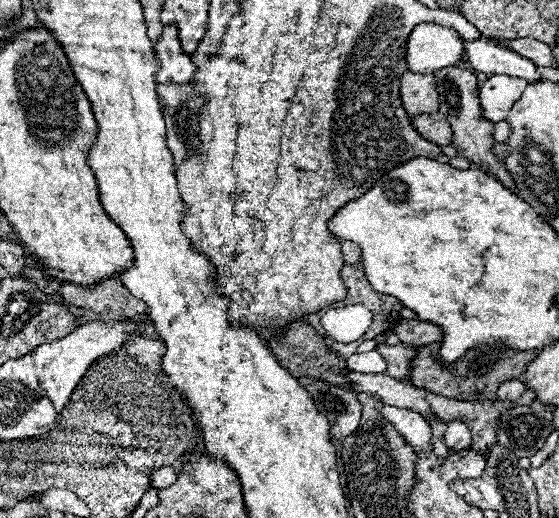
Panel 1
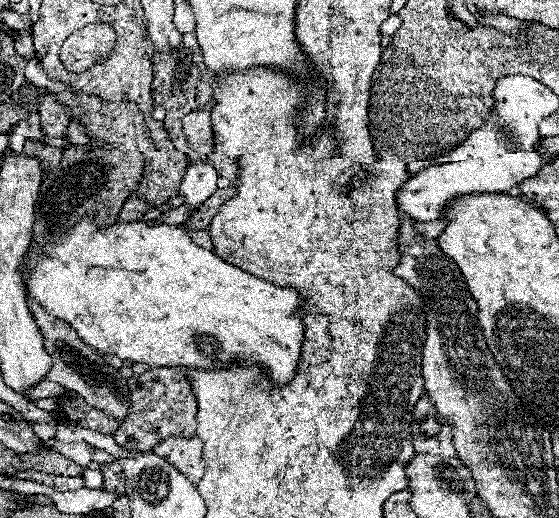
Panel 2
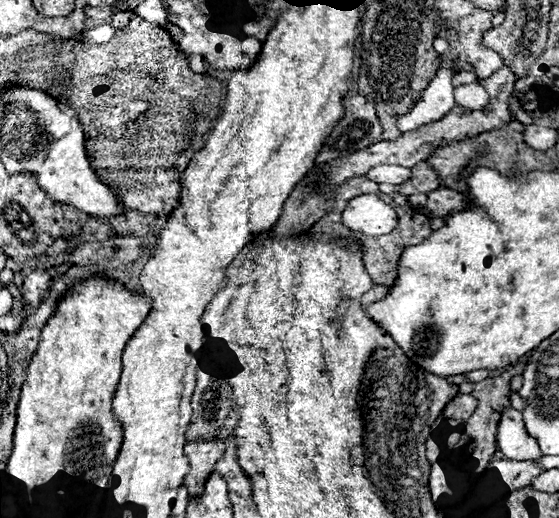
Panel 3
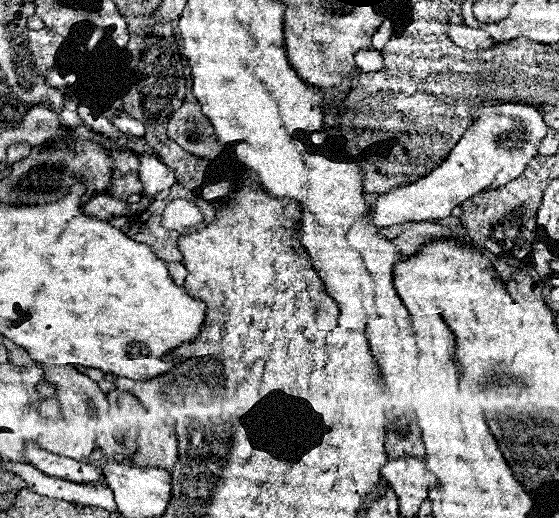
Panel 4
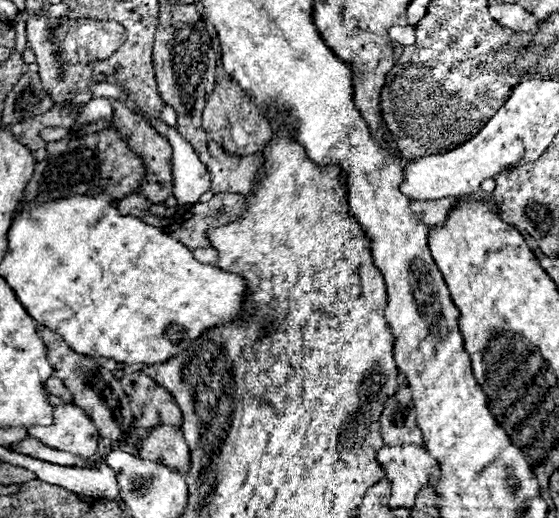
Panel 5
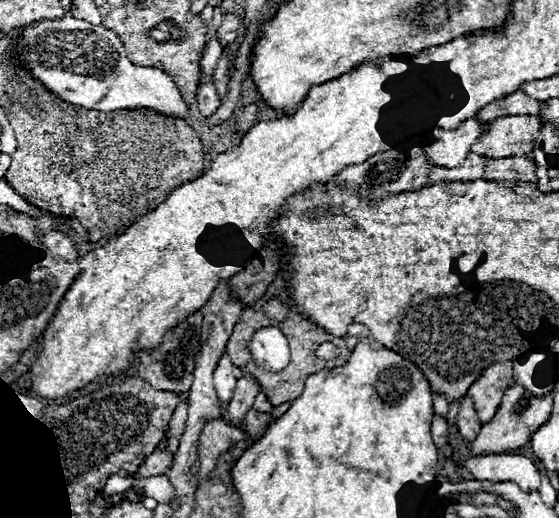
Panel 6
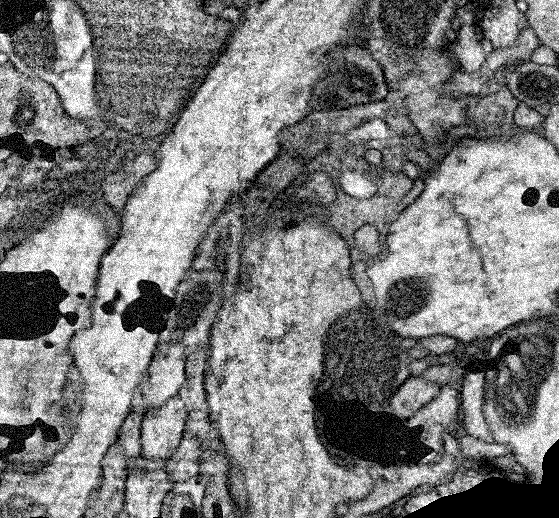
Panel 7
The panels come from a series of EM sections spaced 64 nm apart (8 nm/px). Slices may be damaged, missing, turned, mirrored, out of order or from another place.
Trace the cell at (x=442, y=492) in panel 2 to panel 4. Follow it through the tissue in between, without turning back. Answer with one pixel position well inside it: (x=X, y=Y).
(x=409, y=479)

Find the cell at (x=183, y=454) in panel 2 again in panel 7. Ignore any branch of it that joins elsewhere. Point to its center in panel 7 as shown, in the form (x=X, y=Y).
(x=413, y=394)

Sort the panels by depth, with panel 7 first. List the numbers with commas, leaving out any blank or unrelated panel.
7, 6, 3, 1, 4, 5, 2

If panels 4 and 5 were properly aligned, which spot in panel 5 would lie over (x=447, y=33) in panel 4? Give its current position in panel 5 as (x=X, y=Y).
(x=483, y=7)

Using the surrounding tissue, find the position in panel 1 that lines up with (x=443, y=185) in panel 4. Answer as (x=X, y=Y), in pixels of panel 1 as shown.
(x=85, y=352)

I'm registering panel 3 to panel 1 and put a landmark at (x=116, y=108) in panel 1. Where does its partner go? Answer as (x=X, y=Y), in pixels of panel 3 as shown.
(x=143, y=438)

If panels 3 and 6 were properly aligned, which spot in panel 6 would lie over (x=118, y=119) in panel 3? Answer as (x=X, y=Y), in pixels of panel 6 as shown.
(x=99, y=142)

